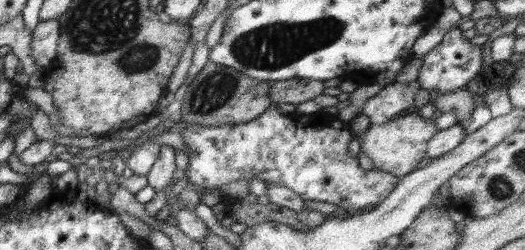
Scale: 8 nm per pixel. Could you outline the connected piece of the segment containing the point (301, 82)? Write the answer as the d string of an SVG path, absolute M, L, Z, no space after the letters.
M291 78L272 83L269 95L277 103L293 103L298 105L313 100L325 91L324 81L309 78Z

